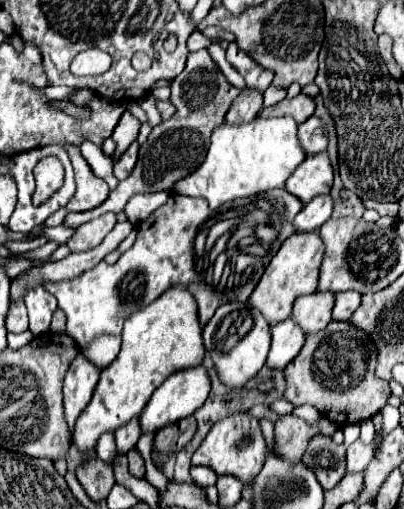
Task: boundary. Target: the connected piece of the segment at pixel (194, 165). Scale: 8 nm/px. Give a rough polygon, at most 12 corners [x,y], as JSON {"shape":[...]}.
{"shape":[[207,50],[171,82],[173,118],[137,104],[151,130],[133,172],[63,226],[121,212],[133,194],[171,190],[203,164],[241,90]]}

